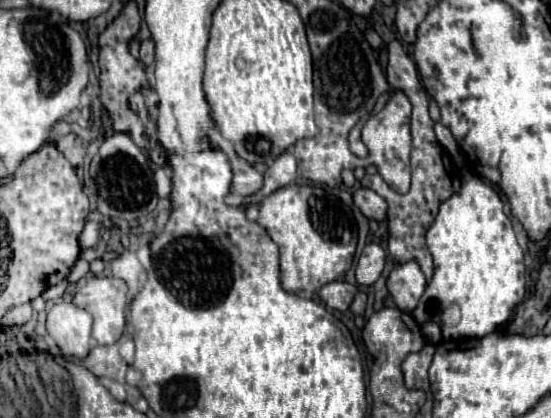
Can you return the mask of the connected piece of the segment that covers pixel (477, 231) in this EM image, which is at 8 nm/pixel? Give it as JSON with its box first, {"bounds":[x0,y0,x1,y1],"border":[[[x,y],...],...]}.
{"bounds":[414,173,526,339],"border":[[[467,173],[464,175],[460,191],[454,193],[450,199],[446,199],[440,205],[440,213],[432,227],[426,233],[426,245],[428,251],[434,257],[434,277],[428,283],[420,307],[414,311],[414,317],[424,321],[436,321],[440,323],[440,313],[448,305],[456,303],[462,309],[462,319],[456,327],[444,329],[442,335],[446,339],[460,339],[460,337],[484,337],[488,333],[494,333],[500,325],[504,325],[512,309],[524,299],[526,293],[526,281],[524,281],[524,251],[516,241],[516,235],[512,231],[512,221],[504,215],[504,203],[496,189],[486,183],[478,175]]]}

